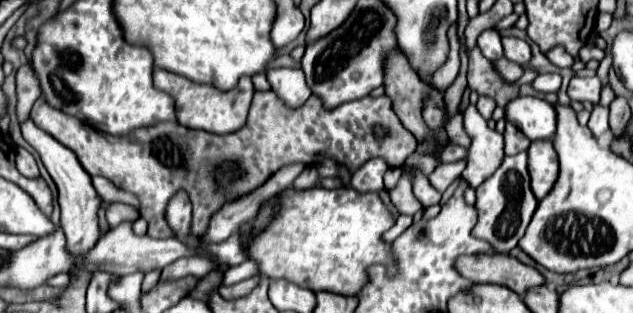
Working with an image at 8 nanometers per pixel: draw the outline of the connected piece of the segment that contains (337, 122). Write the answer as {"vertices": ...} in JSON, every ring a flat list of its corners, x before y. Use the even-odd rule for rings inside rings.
{"vertices":[[256,92,252,100,252,108,248,114,248,122,232,134,218,136,218,134,208,134,202,130,188,130,186,126,180,126,178,122,162,122,160,126,148,126,148,130,138,130,132,134,132,138,112,138,110,134,100,134,98,130,92,130,86,122,80,122,52,106,48,106,42,98,34,104,34,110,30,112,34,122,46,130,48,134,56,136,58,142,62,142,66,148,70,148,82,168,90,176,104,176,108,178,116,188,126,190,134,194,140,200,140,216,146,218,148,222,148,236,152,238,172,238,174,230,166,222,166,206,170,198,178,192,186,192,190,202,192,202,192,224,190,224,190,234,194,236,204,236,210,224,210,218,230,200,242,198,244,194,250,194,258,186,262,186,278,168,290,164,290,162,304,162,308,166,314,166,320,162,320,158,336,158,342,166,348,168,350,174,354,174,368,158,382,156,386,162,390,162,392,168,400,166,418,146,418,140,402,126,398,116,392,110,390,98,384,96,364,96,358,100,344,102,332,110,326,110,322,100,312,94,308,102,300,110,292,110,284,106,276,94,270,92],[374,128,382,128,384,136,378,136]]}

